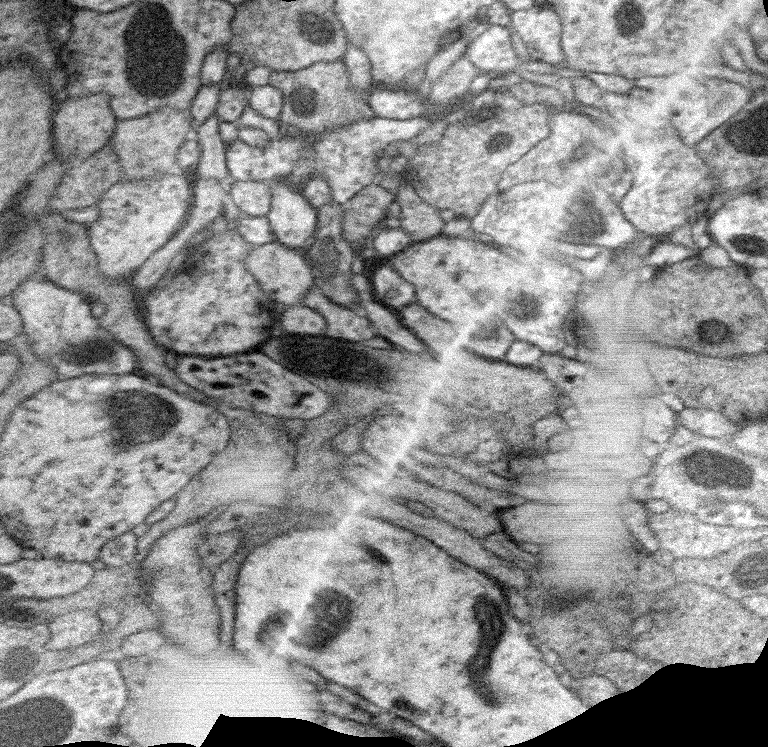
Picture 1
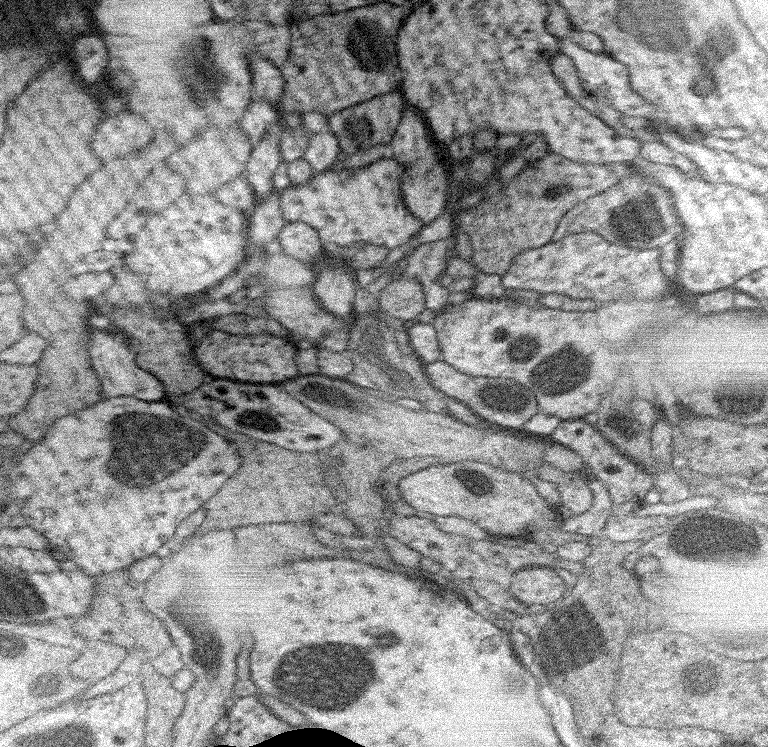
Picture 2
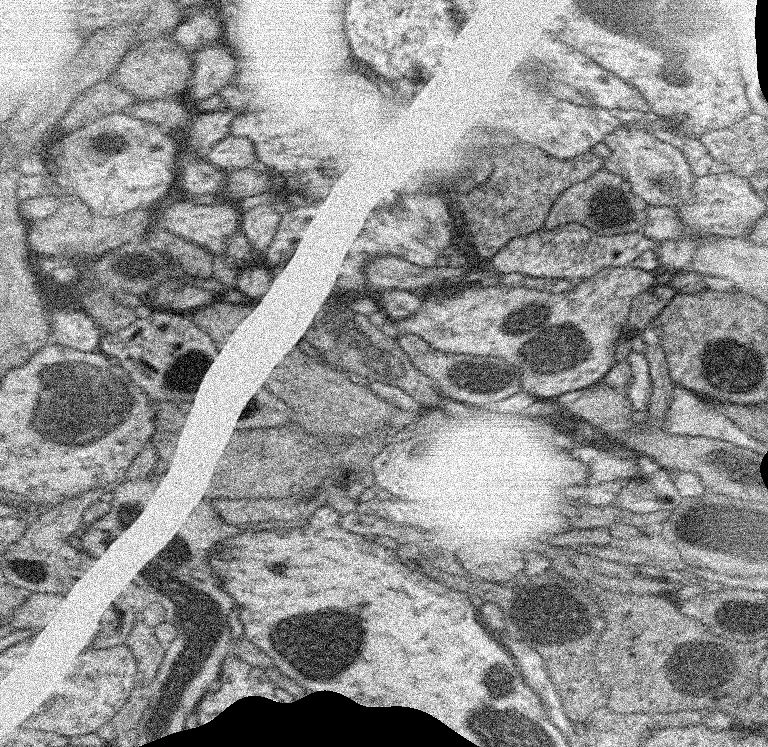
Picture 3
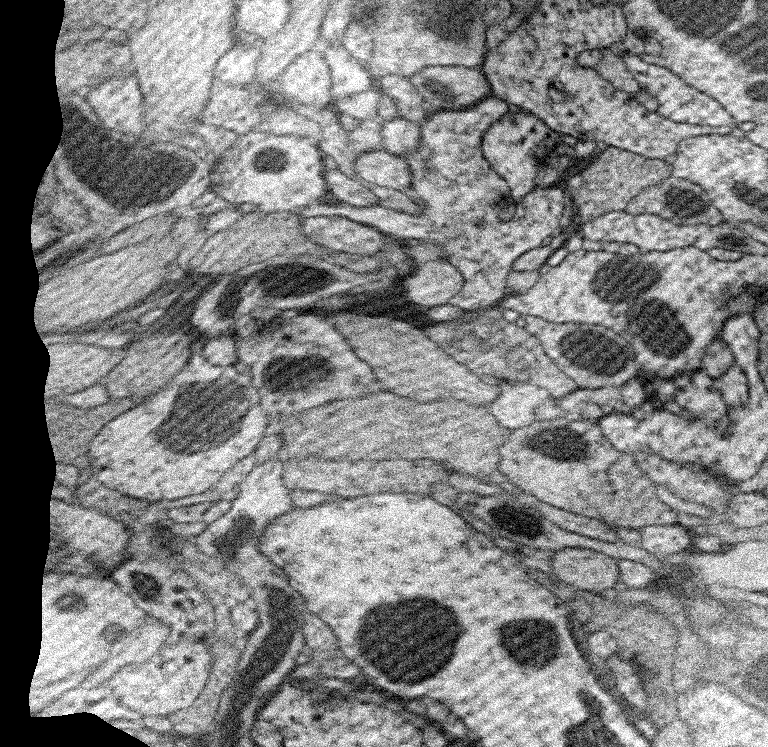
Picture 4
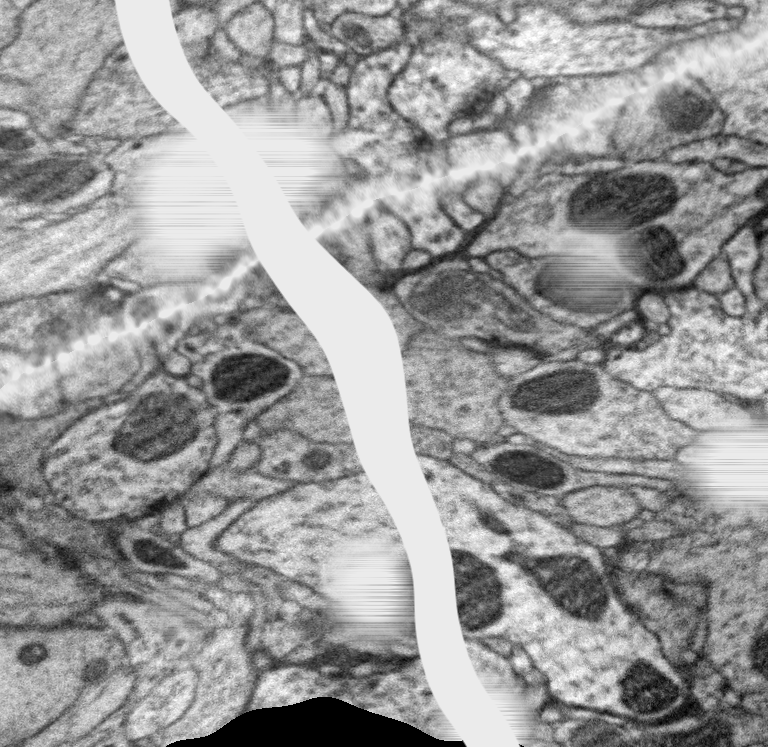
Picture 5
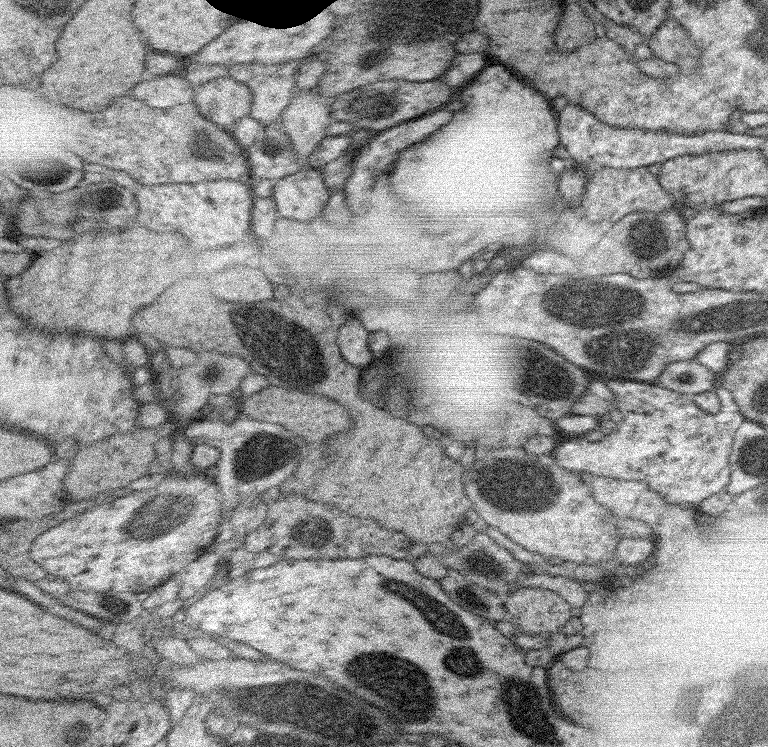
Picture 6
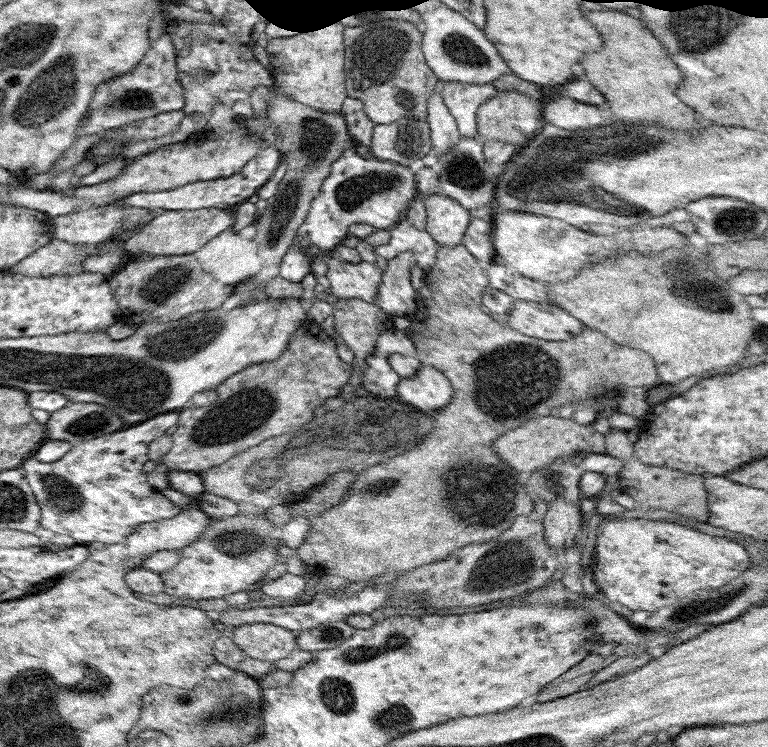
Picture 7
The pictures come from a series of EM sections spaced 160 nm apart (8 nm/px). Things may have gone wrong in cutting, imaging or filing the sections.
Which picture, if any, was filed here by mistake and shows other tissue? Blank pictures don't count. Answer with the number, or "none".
none

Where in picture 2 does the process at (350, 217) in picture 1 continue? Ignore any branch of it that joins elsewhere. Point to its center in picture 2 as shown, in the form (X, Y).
(405, 300)

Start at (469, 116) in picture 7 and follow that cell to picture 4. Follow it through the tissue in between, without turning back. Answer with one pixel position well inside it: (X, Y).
(351, 77)

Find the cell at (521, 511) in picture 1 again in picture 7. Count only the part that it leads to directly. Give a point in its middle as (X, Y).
(265, 642)

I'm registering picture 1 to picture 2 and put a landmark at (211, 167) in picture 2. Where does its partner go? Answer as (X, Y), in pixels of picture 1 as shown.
(171, 127)

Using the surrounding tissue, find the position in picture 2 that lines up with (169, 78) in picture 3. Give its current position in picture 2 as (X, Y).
(243, 146)

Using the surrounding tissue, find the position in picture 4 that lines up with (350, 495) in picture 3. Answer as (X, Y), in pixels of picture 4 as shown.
(444, 472)

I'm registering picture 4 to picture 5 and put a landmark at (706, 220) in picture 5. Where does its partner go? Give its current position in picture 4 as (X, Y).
(712, 297)

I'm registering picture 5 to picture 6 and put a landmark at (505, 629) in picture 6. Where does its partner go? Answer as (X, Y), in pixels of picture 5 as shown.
(559, 523)

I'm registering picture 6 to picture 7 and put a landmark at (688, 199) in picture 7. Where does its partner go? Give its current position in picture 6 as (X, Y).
(89, 151)

